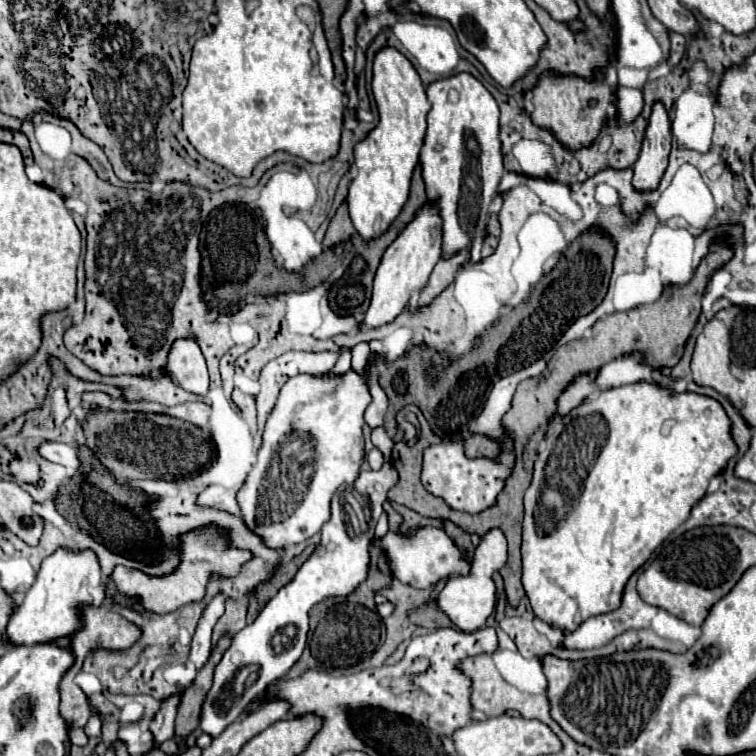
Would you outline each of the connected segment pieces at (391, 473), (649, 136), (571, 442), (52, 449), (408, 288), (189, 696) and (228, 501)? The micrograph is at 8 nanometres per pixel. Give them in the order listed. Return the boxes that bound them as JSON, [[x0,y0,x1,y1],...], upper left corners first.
[[353,464,397,526],[633,102,671,192],[521,382,737,632],[39,442,81,470],[363,204,441,328],[175,634,231,752],[197,486,239,516]]

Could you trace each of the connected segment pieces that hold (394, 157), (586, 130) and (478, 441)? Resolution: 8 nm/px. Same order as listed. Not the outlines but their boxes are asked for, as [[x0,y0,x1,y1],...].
[[347,48,429,242],[531,74,611,152],[465,436,499,458]]

